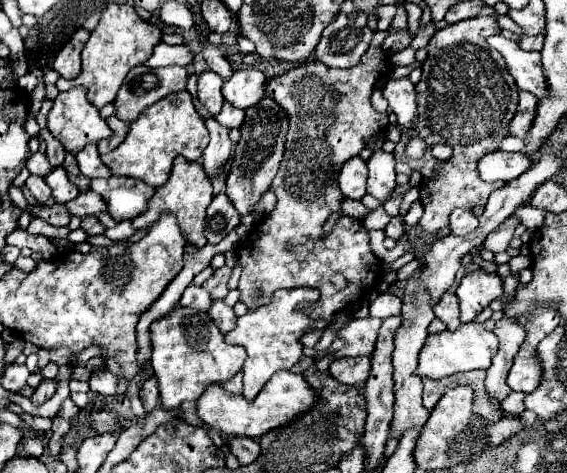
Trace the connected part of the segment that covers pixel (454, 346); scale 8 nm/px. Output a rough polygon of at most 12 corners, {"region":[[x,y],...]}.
{"region":[[481,323],[429,335],[419,377],[487,369],[497,351]]}

